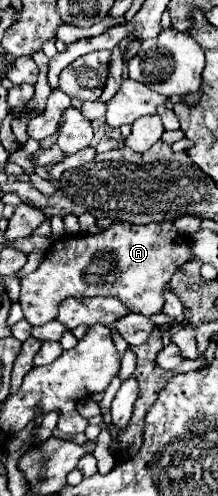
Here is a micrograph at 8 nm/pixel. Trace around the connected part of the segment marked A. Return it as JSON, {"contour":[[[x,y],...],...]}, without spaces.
{"contour":[[[115,222],[99,234],[65,236],[51,246],[49,254],[33,274],[21,278],[21,308],[31,326],[55,320],[61,302],[67,298],[115,296],[133,312],[159,314],[165,304],[165,286],[193,256],[189,238],[181,236],[173,222],[145,226]]]}

